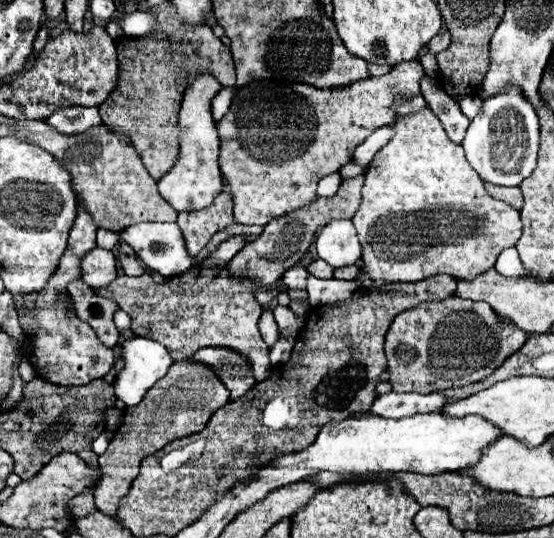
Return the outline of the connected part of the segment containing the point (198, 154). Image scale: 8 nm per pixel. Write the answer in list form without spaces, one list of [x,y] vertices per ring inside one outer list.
[[[199,75],[185,91],[183,103],[181,103],[181,113],[179,113],[179,157],[173,165],[173,169],[169,169],[159,181],[159,193],[163,199],[169,201],[169,205],[175,211],[197,211],[197,209],[205,209],[207,205],[213,203],[213,199],[223,191],[223,181],[221,181],[221,171],[217,165],[219,159],[219,137],[217,137],[217,129],[215,129],[215,121],[211,117],[211,99],[217,95],[217,91],[221,89],[221,83],[213,77],[213,75]]]

